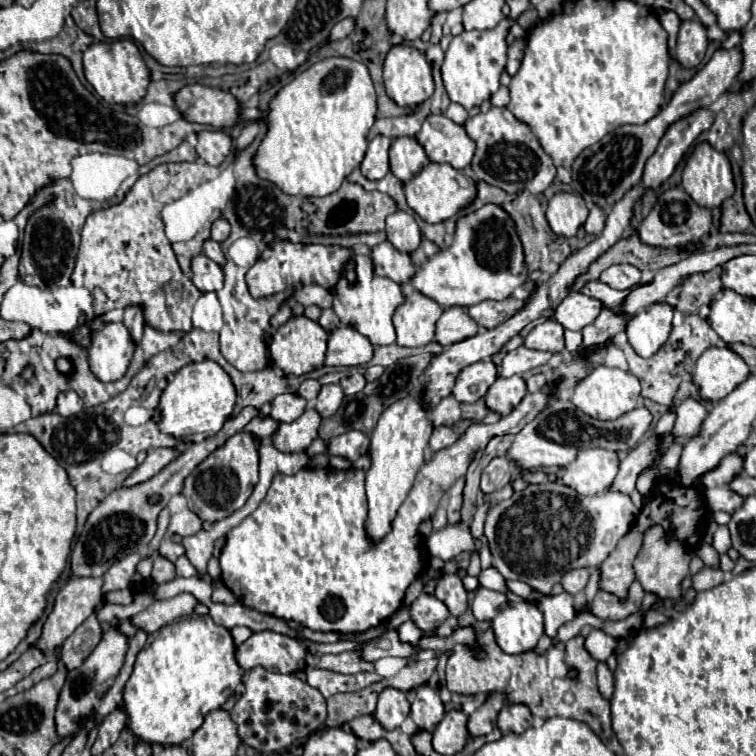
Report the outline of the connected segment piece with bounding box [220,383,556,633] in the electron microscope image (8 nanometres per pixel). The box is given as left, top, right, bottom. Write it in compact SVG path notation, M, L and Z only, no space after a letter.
M546 383L540 391L526 395L522 403L510 415L502 417L498 423L474 423L452 447L432 453L432 457L426 459L420 467L412 491L408 493L406 501L402 503L392 521L390 533L380 541L372 541L372 537L368 537L366 531L368 503L364 497L362 469L338 471L328 465L322 469L308 467L296 475L278 473L260 507L252 515L248 515L238 527L230 529L230 533L226 535L226 543L220 553L222 583L246 607L266 615L274 615L284 621L296 621L300 627L308 627L312 631L364 633L372 627L378 627L382 621L394 617L394 613L404 603L406 589L426 571L428 551L420 535L420 525L434 515L440 499L450 489L450 485L468 471L468 465L474 459L474 455L482 451L492 437L520 433L520 429L524 429L528 421L536 419L536 413L540 413L540 409L544 409L550 403L554 393L554 385Z

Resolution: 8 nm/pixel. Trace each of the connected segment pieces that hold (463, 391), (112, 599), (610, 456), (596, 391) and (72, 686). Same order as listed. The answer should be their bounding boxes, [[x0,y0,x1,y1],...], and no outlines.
[[452,359,498,403],[104,589,132,605],[562,449,620,495],[572,367,640,421],[56,625,130,737]]

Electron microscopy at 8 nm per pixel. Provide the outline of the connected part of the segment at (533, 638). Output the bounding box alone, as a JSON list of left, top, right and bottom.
[492,601,544,655]

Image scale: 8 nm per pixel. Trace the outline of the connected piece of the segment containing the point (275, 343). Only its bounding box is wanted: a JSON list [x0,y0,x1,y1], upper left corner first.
[268,315,328,375]

